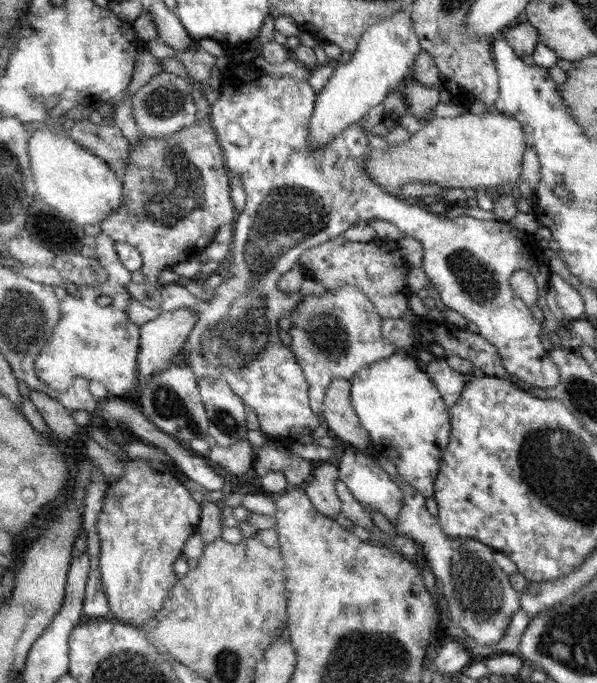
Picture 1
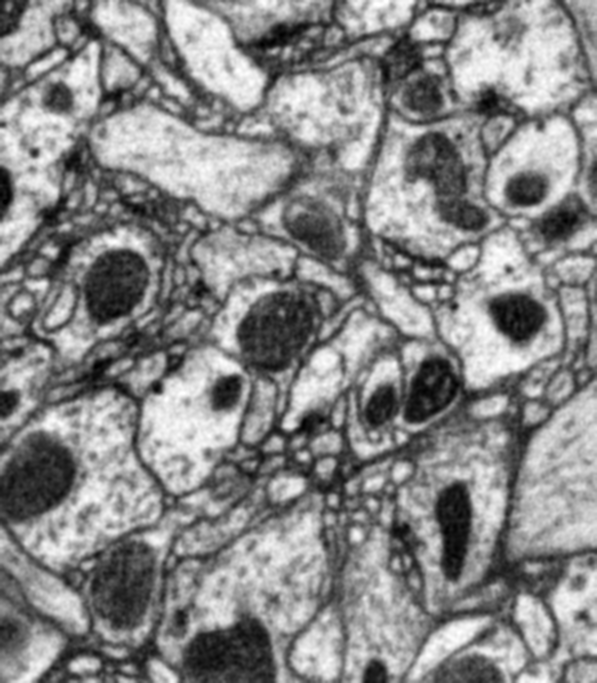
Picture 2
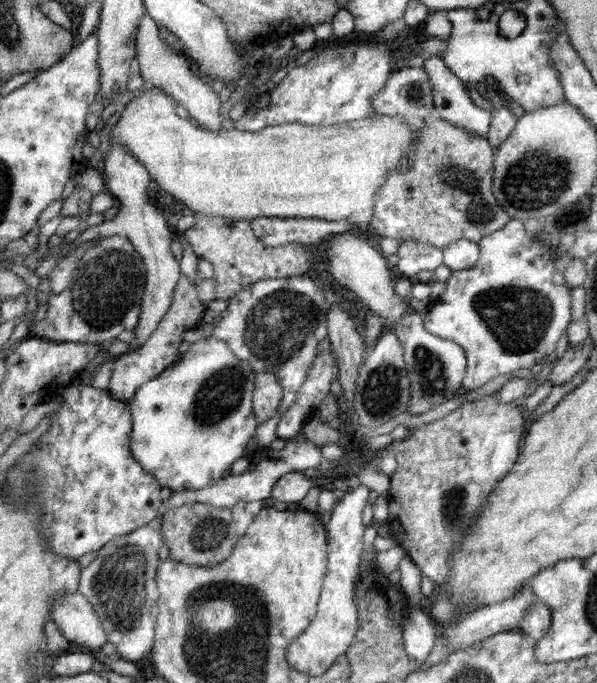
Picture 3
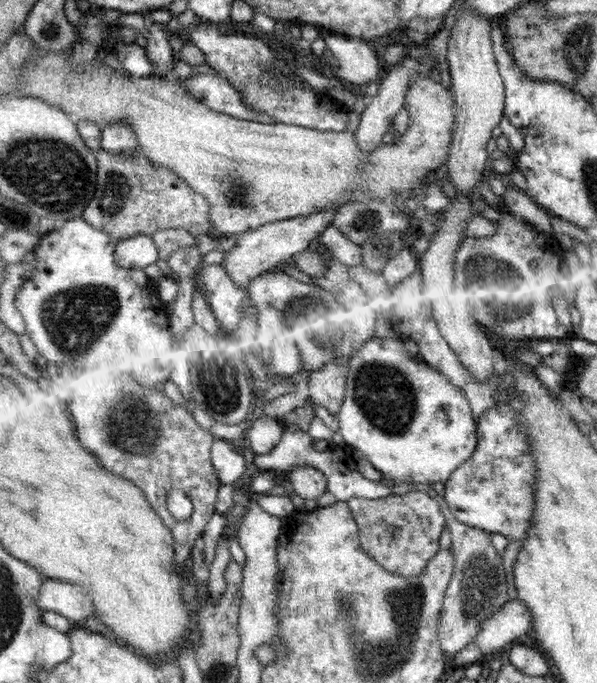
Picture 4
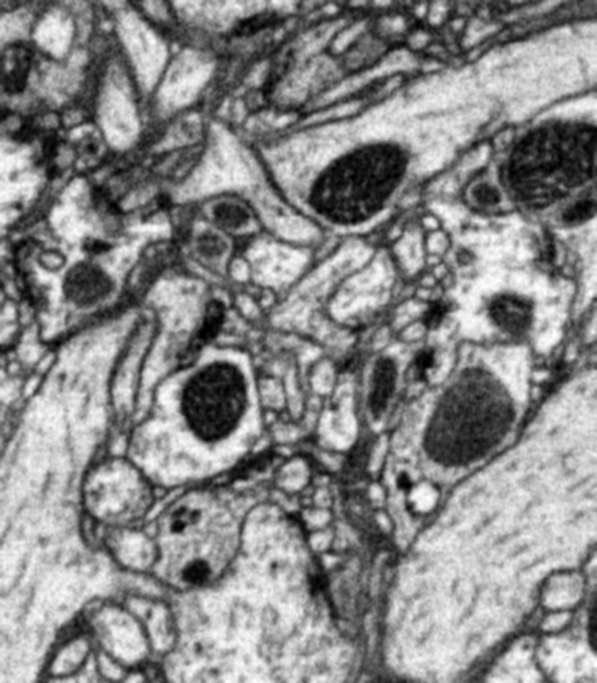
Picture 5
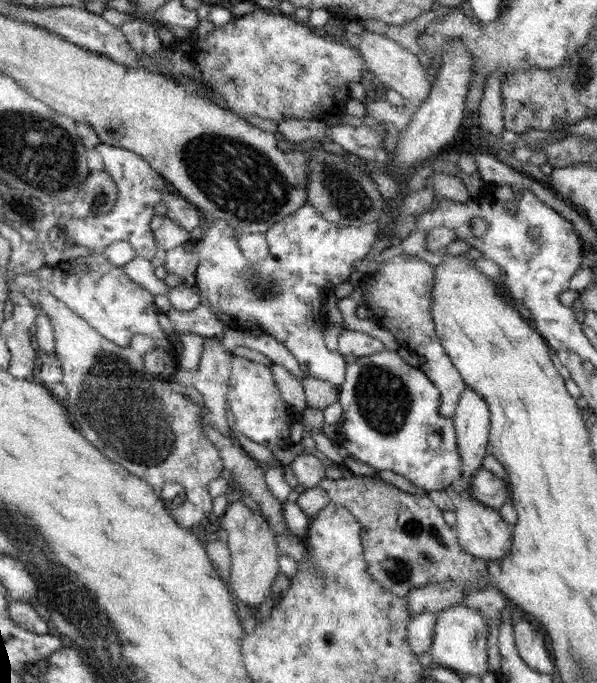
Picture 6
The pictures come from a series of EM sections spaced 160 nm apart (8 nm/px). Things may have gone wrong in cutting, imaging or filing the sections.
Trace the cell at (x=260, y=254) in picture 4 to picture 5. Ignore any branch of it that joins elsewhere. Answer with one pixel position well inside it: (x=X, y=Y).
(x=226, y=166)

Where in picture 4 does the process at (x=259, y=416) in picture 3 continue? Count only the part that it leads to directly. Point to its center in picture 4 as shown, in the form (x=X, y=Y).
(x=328, y=388)

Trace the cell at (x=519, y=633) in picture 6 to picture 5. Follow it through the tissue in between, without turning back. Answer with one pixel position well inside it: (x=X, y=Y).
(x=70, y=656)

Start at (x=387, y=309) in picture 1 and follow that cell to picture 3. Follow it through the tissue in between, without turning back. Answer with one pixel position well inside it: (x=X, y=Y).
(x=238, y=260)

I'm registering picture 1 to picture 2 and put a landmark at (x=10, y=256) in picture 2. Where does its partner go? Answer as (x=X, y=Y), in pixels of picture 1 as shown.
(x=586, y=256)

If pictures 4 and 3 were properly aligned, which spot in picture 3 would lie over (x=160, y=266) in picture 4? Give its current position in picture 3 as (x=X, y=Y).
(x=431, y=265)

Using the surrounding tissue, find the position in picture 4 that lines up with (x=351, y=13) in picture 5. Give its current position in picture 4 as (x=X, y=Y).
(x=240, y=14)

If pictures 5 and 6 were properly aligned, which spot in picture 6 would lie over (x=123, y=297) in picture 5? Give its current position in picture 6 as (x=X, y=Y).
(x=473, y=297)

